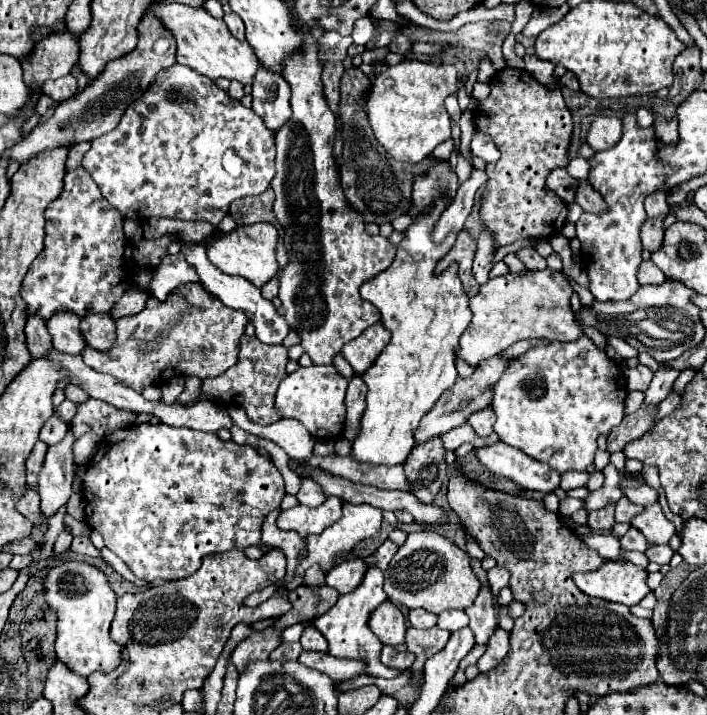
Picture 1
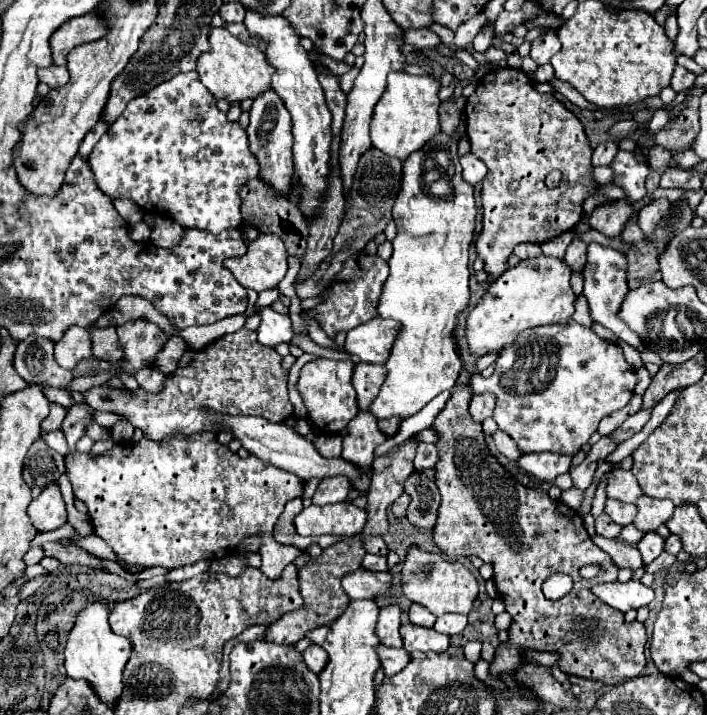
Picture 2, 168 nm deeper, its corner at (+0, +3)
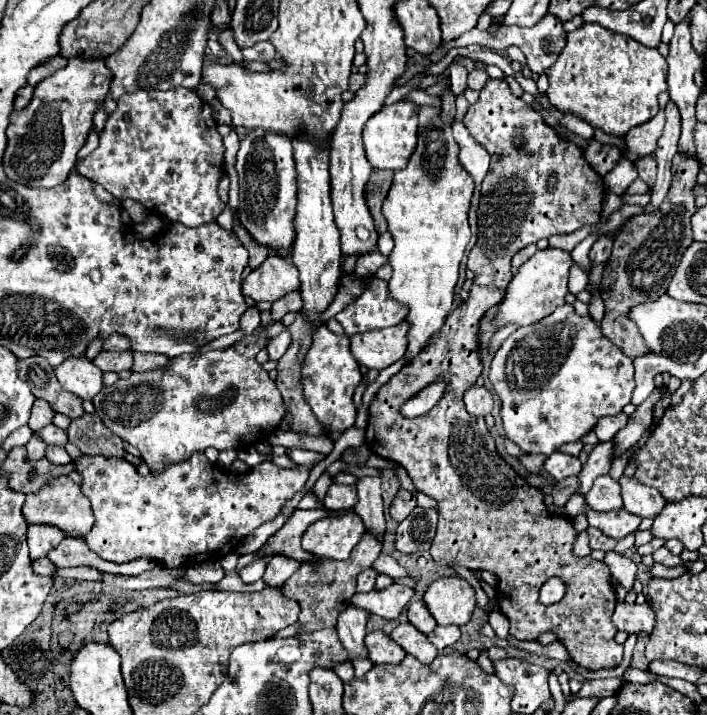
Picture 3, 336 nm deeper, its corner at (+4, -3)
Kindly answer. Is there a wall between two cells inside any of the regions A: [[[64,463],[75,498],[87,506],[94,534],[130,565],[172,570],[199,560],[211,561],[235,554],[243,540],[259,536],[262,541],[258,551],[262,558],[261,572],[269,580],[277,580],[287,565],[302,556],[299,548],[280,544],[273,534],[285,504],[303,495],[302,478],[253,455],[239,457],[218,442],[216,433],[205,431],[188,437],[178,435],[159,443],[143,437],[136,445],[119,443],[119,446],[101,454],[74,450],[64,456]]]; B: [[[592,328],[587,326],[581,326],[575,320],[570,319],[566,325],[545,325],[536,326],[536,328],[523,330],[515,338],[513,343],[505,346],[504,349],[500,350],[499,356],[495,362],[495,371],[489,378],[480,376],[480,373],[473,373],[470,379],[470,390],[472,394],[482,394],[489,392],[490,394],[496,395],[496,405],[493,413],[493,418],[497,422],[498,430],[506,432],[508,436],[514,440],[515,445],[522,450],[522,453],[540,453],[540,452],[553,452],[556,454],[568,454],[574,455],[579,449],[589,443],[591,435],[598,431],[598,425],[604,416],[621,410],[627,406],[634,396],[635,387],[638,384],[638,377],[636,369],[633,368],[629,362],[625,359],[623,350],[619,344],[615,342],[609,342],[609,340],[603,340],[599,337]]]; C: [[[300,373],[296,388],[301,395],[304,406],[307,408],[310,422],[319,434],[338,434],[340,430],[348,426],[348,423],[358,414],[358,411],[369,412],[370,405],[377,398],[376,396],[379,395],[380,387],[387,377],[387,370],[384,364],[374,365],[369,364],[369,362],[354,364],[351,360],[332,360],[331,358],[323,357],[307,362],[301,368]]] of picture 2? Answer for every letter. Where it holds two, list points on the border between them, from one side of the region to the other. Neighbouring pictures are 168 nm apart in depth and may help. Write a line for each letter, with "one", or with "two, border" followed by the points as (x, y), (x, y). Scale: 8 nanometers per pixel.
A: one
B: one
C: two, border (355, 364), (350, 379), (355, 391), (356, 406), (360, 410)

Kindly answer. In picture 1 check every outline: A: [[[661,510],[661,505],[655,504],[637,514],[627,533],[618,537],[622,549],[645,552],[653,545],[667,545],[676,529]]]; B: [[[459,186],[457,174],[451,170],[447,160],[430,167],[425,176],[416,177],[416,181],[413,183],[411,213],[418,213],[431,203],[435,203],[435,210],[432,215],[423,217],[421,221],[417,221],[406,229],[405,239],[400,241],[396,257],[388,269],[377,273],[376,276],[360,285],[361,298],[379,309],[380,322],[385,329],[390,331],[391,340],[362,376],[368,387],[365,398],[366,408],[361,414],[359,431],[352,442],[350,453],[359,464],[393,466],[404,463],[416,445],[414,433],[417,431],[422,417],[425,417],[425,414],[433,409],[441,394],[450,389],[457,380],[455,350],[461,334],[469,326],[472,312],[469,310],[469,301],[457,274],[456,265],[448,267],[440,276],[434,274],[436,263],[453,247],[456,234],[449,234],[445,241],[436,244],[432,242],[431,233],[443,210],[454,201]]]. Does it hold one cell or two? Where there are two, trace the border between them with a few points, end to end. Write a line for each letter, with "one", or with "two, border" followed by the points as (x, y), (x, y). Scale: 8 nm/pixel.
A: two, border (630, 526), (635, 527), (652, 545)
B: one

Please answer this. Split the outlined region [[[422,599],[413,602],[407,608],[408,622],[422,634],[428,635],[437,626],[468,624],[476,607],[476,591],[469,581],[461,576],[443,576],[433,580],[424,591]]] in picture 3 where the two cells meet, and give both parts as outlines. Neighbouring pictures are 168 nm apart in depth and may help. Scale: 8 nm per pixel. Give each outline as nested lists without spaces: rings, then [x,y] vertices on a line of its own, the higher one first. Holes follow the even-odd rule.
[[[443,576],[433,580],[422,595],[430,615],[438,626],[468,624],[476,607],[476,591],[461,576]]]
[[[422,599],[413,602],[407,608],[406,613],[408,622],[417,628],[419,632],[422,632],[422,634],[428,635],[438,626],[435,619],[430,615],[429,610],[427,610],[427,607],[425,607],[425,604],[422,603]]]

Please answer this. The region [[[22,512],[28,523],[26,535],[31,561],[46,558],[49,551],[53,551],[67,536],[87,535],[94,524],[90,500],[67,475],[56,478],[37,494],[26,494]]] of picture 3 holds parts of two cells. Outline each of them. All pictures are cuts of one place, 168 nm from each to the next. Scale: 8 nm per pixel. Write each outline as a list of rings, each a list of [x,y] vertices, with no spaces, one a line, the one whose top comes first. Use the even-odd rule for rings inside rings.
[[[67,475],[56,478],[37,494],[26,494],[22,512],[28,524],[51,524],[53,527],[61,528],[65,535],[76,538],[87,535],[94,524],[90,500],[81,492],[80,486],[70,480]]]
[[[28,524],[26,535],[31,561],[46,558],[67,537],[61,528],[51,524]]]

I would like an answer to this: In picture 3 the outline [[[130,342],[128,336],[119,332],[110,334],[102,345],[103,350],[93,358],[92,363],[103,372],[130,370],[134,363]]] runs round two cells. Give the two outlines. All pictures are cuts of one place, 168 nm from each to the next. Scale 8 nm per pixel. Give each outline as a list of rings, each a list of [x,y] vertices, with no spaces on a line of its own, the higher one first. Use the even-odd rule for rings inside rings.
[[[115,332],[110,334],[110,336],[105,339],[104,344],[102,345],[103,349],[105,350],[112,350],[112,351],[130,351],[131,340],[128,336],[121,335],[119,332]]]
[[[101,350],[92,363],[103,372],[121,372],[130,370],[134,360],[132,351]]]

